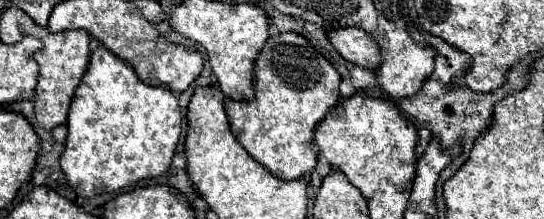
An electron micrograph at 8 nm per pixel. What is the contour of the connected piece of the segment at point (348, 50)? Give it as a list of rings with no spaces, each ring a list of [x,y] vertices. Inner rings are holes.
[[[336,28],[328,32],[330,44],[338,50],[338,54],[362,68],[374,70],[380,64],[380,50],[378,44],[360,28]]]

